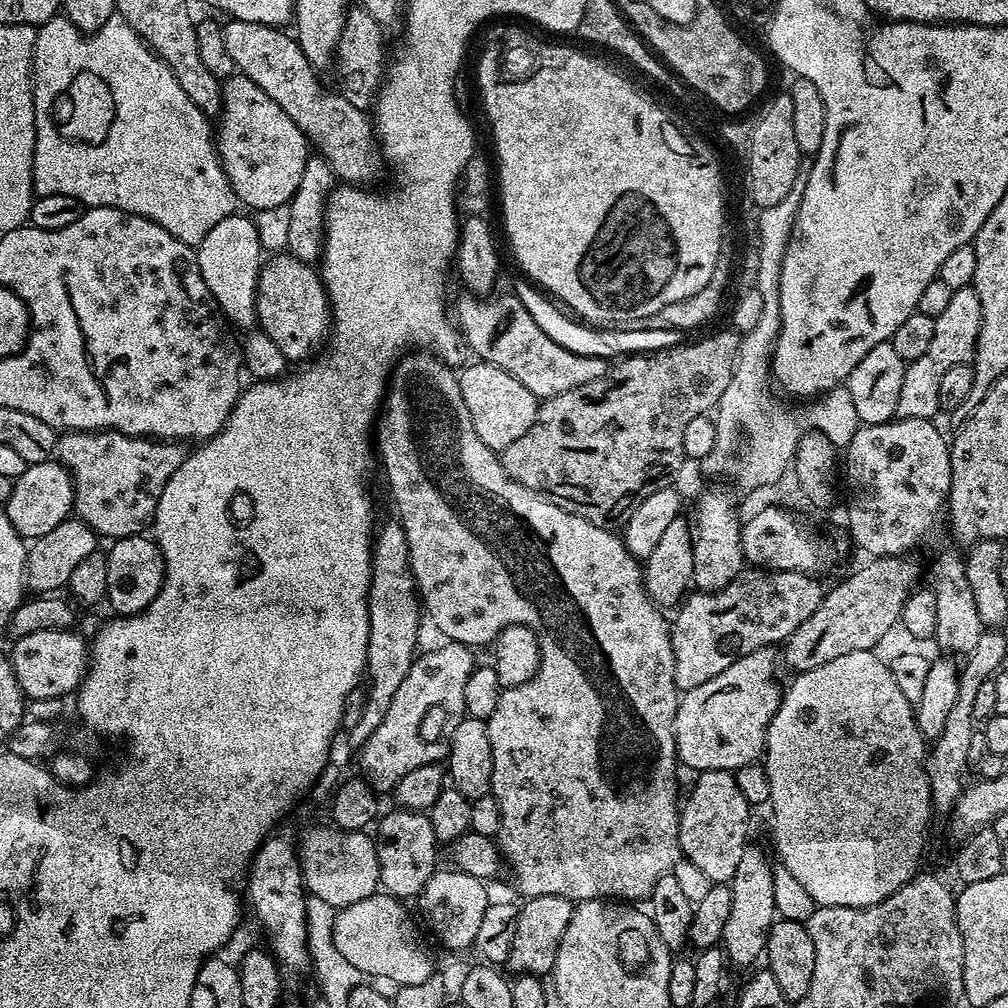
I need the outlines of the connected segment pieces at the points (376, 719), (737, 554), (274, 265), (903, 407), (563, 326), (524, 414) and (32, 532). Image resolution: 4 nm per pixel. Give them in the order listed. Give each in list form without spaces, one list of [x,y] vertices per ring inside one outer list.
[[[392,518],[384,525],[379,525],[374,536],[372,545],[372,584],[368,587],[368,666],[366,669],[366,684],[368,680],[368,697],[364,700],[364,709],[356,720],[356,725],[348,732],[348,740],[356,750],[364,747],[365,742],[378,730],[382,718],[386,718],[386,710],[390,710],[390,702],[394,699],[394,693],[398,691],[398,685],[402,678],[410,674],[412,661],[418,655],[416,643],[420,640],[420,616],[422,620],[422,601],[419,592],[416,590],[416,579],[412,577],[412,567],[408,557],[408,543],[404,528],[399,519]]]
[[[708,492],[705,494],[704,497],[701,498],[700,509],[698,509],[696,512],[696,524],[695,524],[695,520],[694,520],[694,528],[695,528],[695,531],[697,532],[697,534],[695,535],[694,545],[693,545],[693,550],[694,550],[694,574],[692,575],[693,585],[695,585],[695,587],[697,589],[699,589],[699,591],[701,591],[701,592],[716,592],[719,588],[725,588],[725,586],[728,585],[734,577],[739,576],[740,573],[745,571],[745,568],[746,568],[746,561],[744,558],[744,550],[742,548],[742,542],[740,541],[742,524],[739,519],[736,521],[736,512],[734,509],[732,509],[732,504],[730,501],[728,501],[728,496],[726,493],[724,493],[724,492]]]
[[[281,251],[281,256],[272,256],[263,261],[260,265],[260,277],[258,278],[258,286],[256,287],[256,318],[259,327],[269,336],[274,342],[274,346],[278,346],[278,350],[282,350],[285,361],[292,362],[292,360],[304,360],[300,362],[308,362],[313,359],[321,351],[320,339],[327,337],[330,332],[330,309],[328,306],[328,292],[324,288],[324,282],[320,279],[319,271],[313,265],[306,264],[298,259],[297,256],[292,255],[291,252]]]
[[[975,287],[960,288],[952,294],[950,306],[942,310],[934,318],[934,338],[926,354],[922,358],[911,361],[904,369],[902,378],[902,394],[898,394],[898,410],[896,416],[899,419],[922,418],[932,420],[935,412],[941,411],[938,402],[938,389],[942,387],[942,378],[946,370],[953,366],[972,364],[976,358],[976,343],[982,326],[982,306],[978,302],[978,294]]]
[[[537,287],[515,289],[514,294],[522,302],[534,322],[541,326],[546,336],[571,353],[580,357],[602,357],[607,360],[620,358],[625,355],[639,355],[645,352],[656,352],[666,348],[673,348],[685,341],[685,333],[670,330],[642,330],[641,328],[599,328],[576,321],[568,315],[561,307],[558,307],[545,293]]]
[[[487,362],[472,363],[476,364],[468,364],[464,369],[459,369],[460,393],[466,402],[466,410],[470,410],[478,438],[482,438],[482,442],[486,442],[486,446],[490,446],[493,452],[500,454],[524,439],[536,425],[538,397],[526,390],[518,378],[506,374],[506,370]]]
[[[51,459],[41,464],[29,464],[28,469],[15,480],[12,485],[12,493],[6,503],[6,511],[16,533],[25,541],[31,542],[42,534],[50,534],[50,530],[54,530],[54,526],[69,519],[73,515],[75,503],[76,488],[72,484],[72,475],[63,464]]]

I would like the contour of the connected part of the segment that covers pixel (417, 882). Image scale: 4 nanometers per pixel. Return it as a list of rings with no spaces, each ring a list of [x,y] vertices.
[[[395,810],[379,817],[380,840],[375,841],[376,860],[380,863],[380,883],[387,895],[401,902],[419,897],[430,878],[438,871],[436,847],[438,841],[428,815],[422,812]]]

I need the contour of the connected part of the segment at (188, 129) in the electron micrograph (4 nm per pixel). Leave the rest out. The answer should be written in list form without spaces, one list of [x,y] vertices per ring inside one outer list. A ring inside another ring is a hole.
[[[57,14],[46,23],[36,28],[36,41],[32,47],[32,101],[34,102],[34,118],[36,119],[36,145],[34,146],[34,162],[32,163],[32,191],[36,196],[46,194],[70,194],[70,198],[78,198],[81,204],[88,208],[117,208],[130,214],[138,214],[174,234],[178,242],[186,242],[193,246],[199,246],[202,238],[222,222],[222,218],[233,215],[237,211],[238,201],[230,182],[224,173],[224,167],[220,164],[220,158],[214,143],[214,128],[210,125],[209,117],[205,116],[190,98],[186,98],[186,90],[178,86],[178,78],[167,66],[155,56],[147,44],[141,40],[139,34],[117,14],[111,16],[102,26],[102,30],[91,34],[80,32],[63,15]],[[90,70],[92,76],[98,74],[108,84],[106,90],[110,94],[110,102],[116,108],[120,108],[122,118],[122,130],[120,130],[120,142],[118,142],[118,164],[110,170],[106,166],[98,164],[82,164],[88,162],[88,152],[84,150],[72,150],[70,146],[60,142],[60,138],[54,136],[56,124],[54,124],[54,108],[50,106],[52,98],[68,84],[70,72]],[[120,90],[128,90],[126,104],[124,100],[118,100],[122,94]]]

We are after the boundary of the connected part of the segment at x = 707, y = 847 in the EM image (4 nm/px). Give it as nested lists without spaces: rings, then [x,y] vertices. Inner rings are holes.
[[[722,770],[702,772],[695,777],[696,785],[680,813],[680,850],[683,859],[694,862],[713,884],[728,884],[738,870],[738,862],[748,849],[748,819],[753,809],[738,788],[735,775]]]

